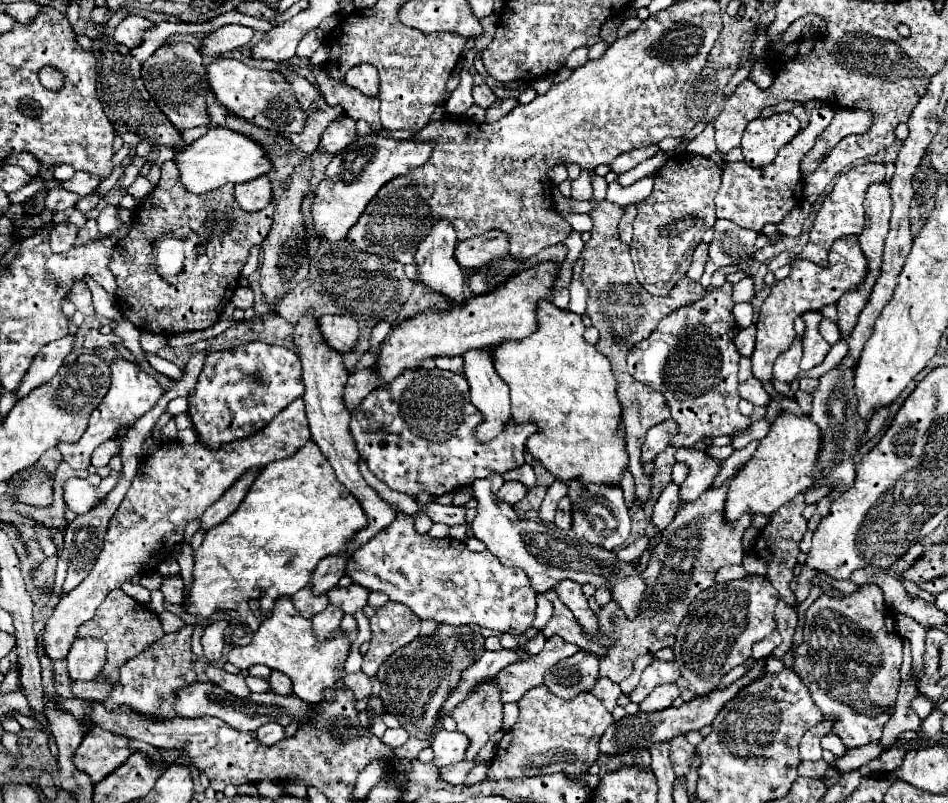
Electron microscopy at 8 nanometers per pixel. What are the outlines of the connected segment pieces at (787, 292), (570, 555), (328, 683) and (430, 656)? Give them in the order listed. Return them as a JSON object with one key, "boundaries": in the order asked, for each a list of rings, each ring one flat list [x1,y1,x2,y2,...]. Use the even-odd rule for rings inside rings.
{"boundaries":[[[856,236,840,238,832,244,830,250,830,264,826,268,816,266,810,260,794,260,790,262,792,270,784,280,778,280,772,286,770,296,764,300,756,324,756,348,752,354,752,374,766,382,772,378,772,364,774,360,790,348,794,342,794,320,808,310,820,310,826,304,834,304,840,296,848,290,854,290,862,284,868,272,868,260,864,252,858,248]],[[490,474,484,480,476,480,472,484,476,496,478,516,472,522,474,536,486,544,486,548,504,564,516,566,526,572,532,588,538,594,554,590,560,580,574,580,578,584,592,584,594,588,608,588,612,592,612,600,622,608,624,616,634,620,638,616,640,600,644,598,646,584,630,562,618,560,612,550,598,548,594,544,586,544,576,540,572,532,562,532,556,526,546,526,540,522,520,522,510,504,498,500,498,488,504,484,500,474]],[[280,598,272,610,272,616,266,618,260,628,254,632,252,642,248,646,236,646,228,652,228,662,246,670,254,664,264,664,270,670,278,670,292,680,292,690,298,698,320,704,324,700,324,690,338,690,338,682,344,684,346,690,354,694,354,700,368,698,372,694,370,678,364,672,346,674,344,662,350,652,350,640,346,632,338,632,334,638,324,640,322,644,314,638,312,622,300,616,290,598]],[[440,624,434,632,434,636,426,636,426,640,414,638,412,642,408,642,400,650,396,650,390,658,386,658,386,662,382,662,378,668,376,678,382,684,380,698,384,702,386,712,396,716,400,720,400,726,410,736,430,736,430,728,434,728,434,720,438,720,446,696,454,688,458,688,458,680,460,680,462,672,470,664,474,664,474,660,478,660,478,656,482,656,482,654,484,654,484,636,478,634,472,626,450,626,450,624,442,626]]]}

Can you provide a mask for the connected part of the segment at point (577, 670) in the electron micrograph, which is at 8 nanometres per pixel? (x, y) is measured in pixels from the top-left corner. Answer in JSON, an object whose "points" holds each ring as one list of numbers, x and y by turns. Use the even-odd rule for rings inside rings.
{"points":[[578,652,550,668,544,676,544,686,558,698,574,698,580,692,590,692,598,678,598,656]]}

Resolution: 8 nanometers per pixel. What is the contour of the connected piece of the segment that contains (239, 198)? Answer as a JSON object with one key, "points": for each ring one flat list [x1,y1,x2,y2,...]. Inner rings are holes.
{"points":[[260,176,258,180,252,180,252,182,246,182,246,184,236,184,234,191,236,202,246,212,262,210,272,200,272,186,270,186,268,176]]}

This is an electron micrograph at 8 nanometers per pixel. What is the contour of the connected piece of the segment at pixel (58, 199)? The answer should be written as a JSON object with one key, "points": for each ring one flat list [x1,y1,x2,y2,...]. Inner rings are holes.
{"points":[[52,188,46,198,44,198,44,206,42,210,48,210,48,212,58,212,58,210,66,210,66,208,72,208,76,204,78,196,64,190,64,188]]}

